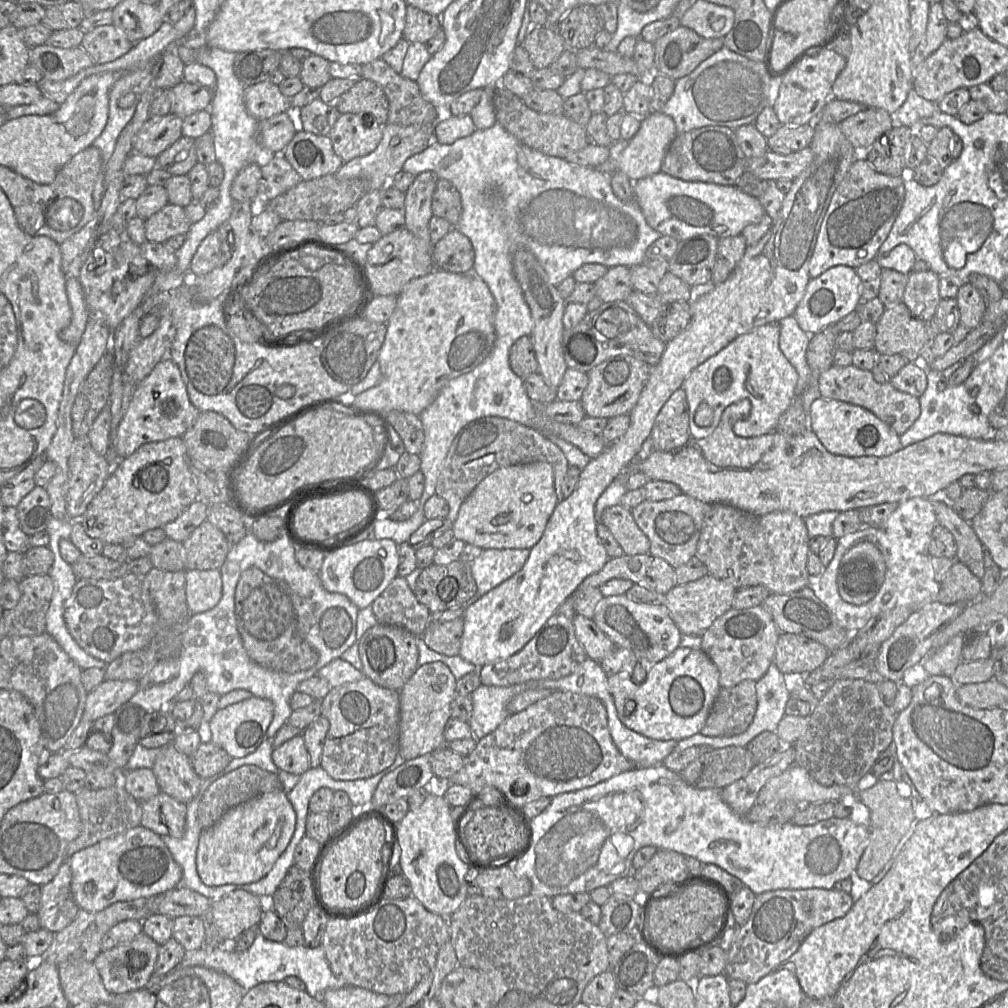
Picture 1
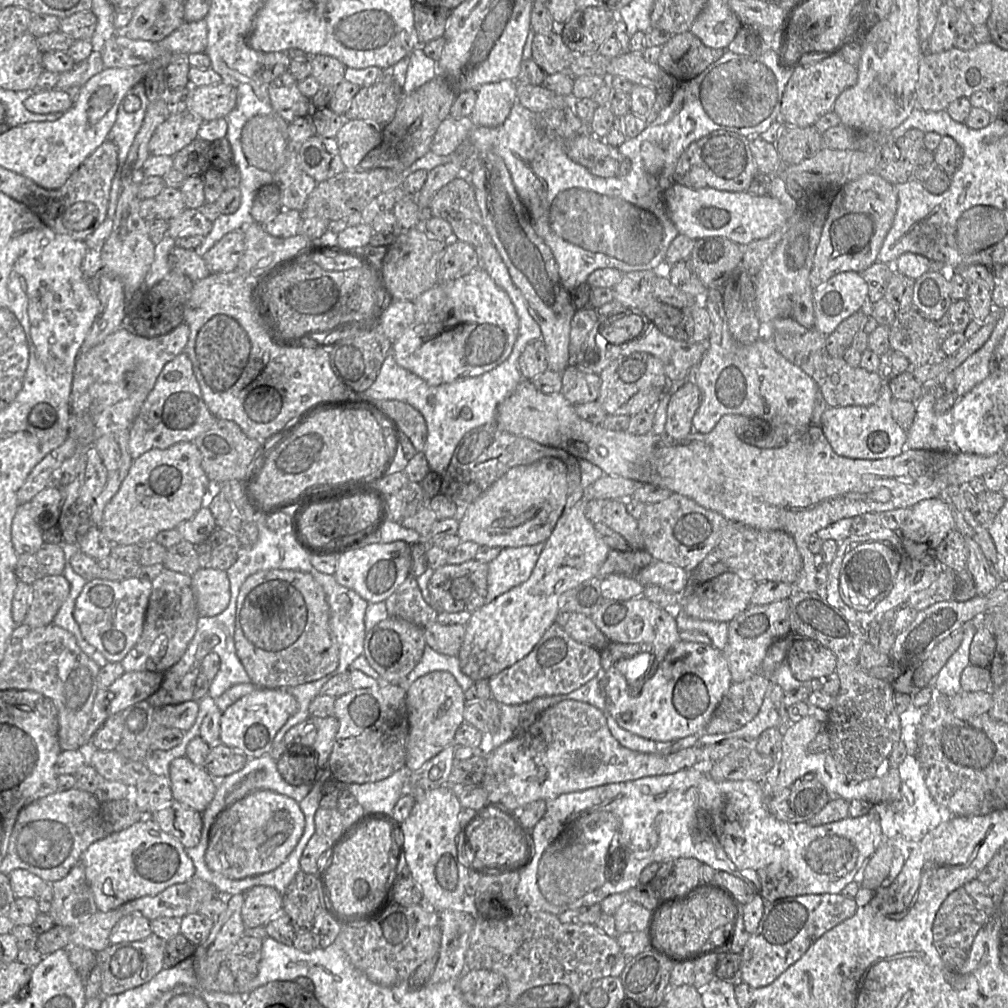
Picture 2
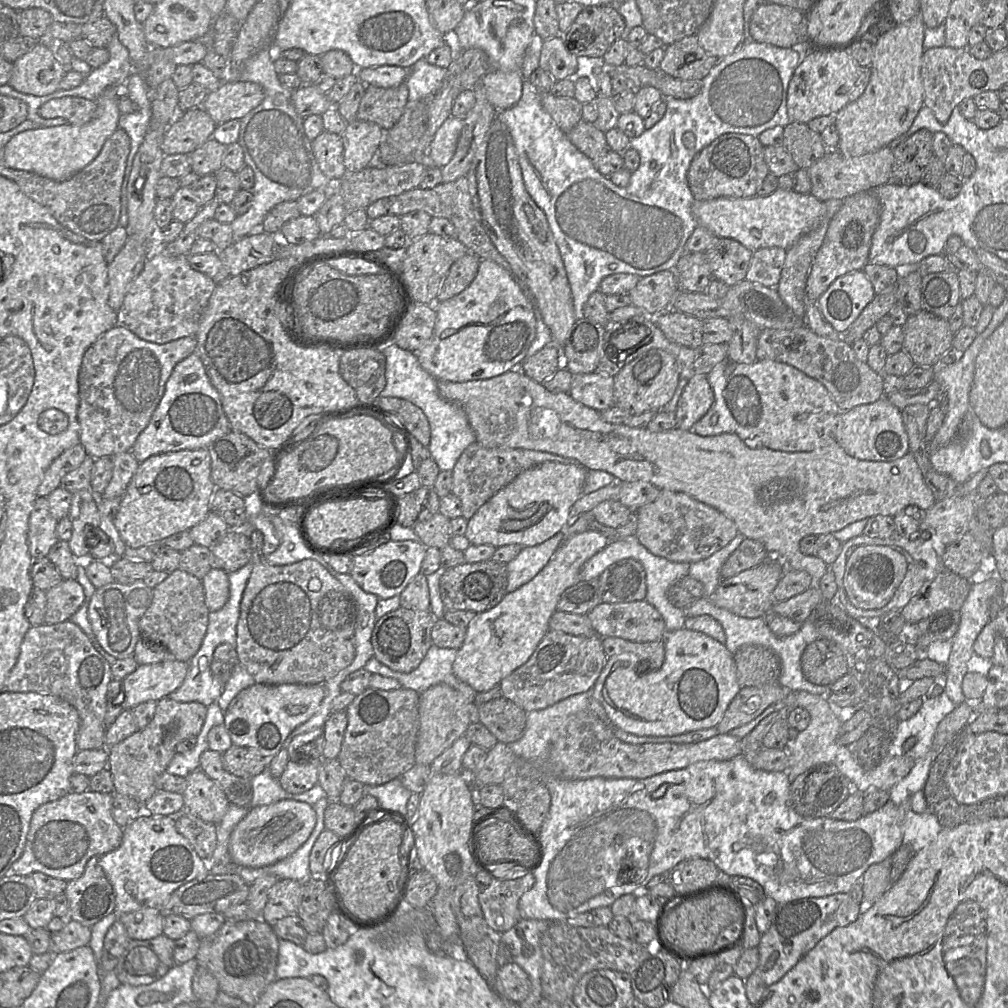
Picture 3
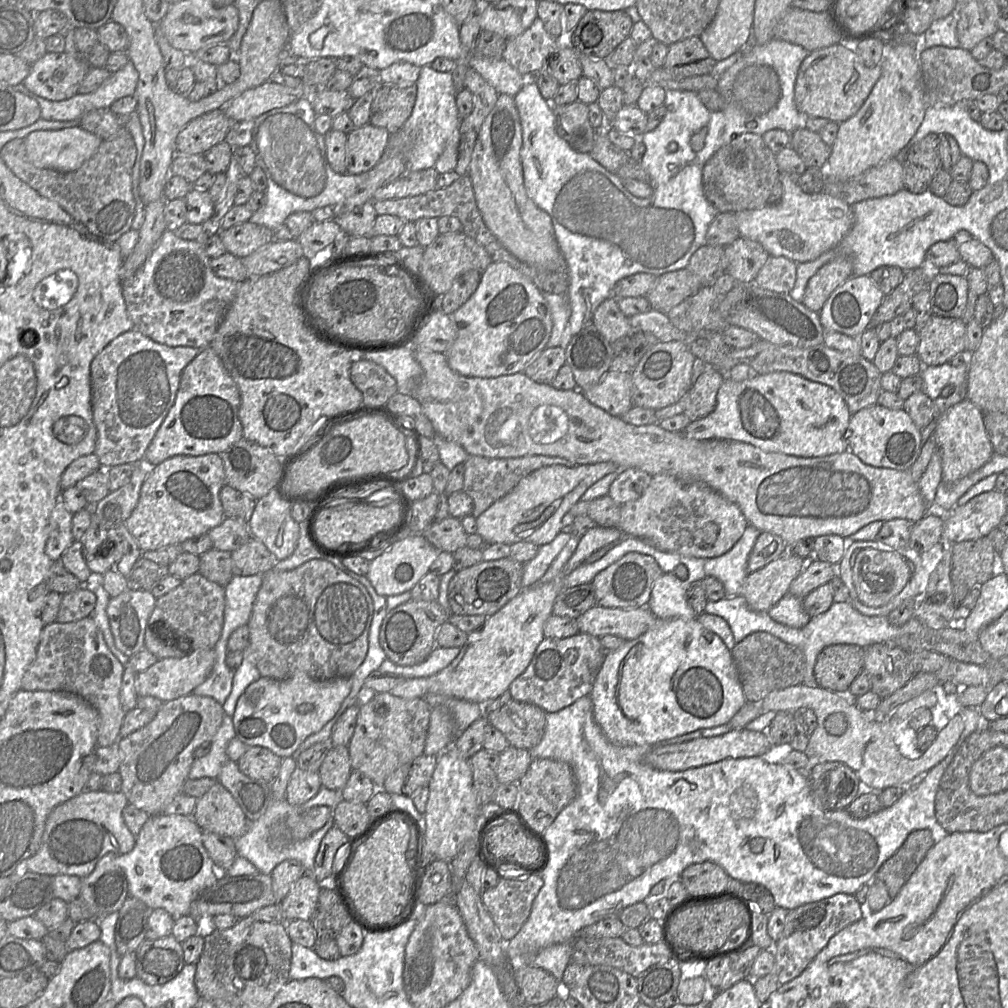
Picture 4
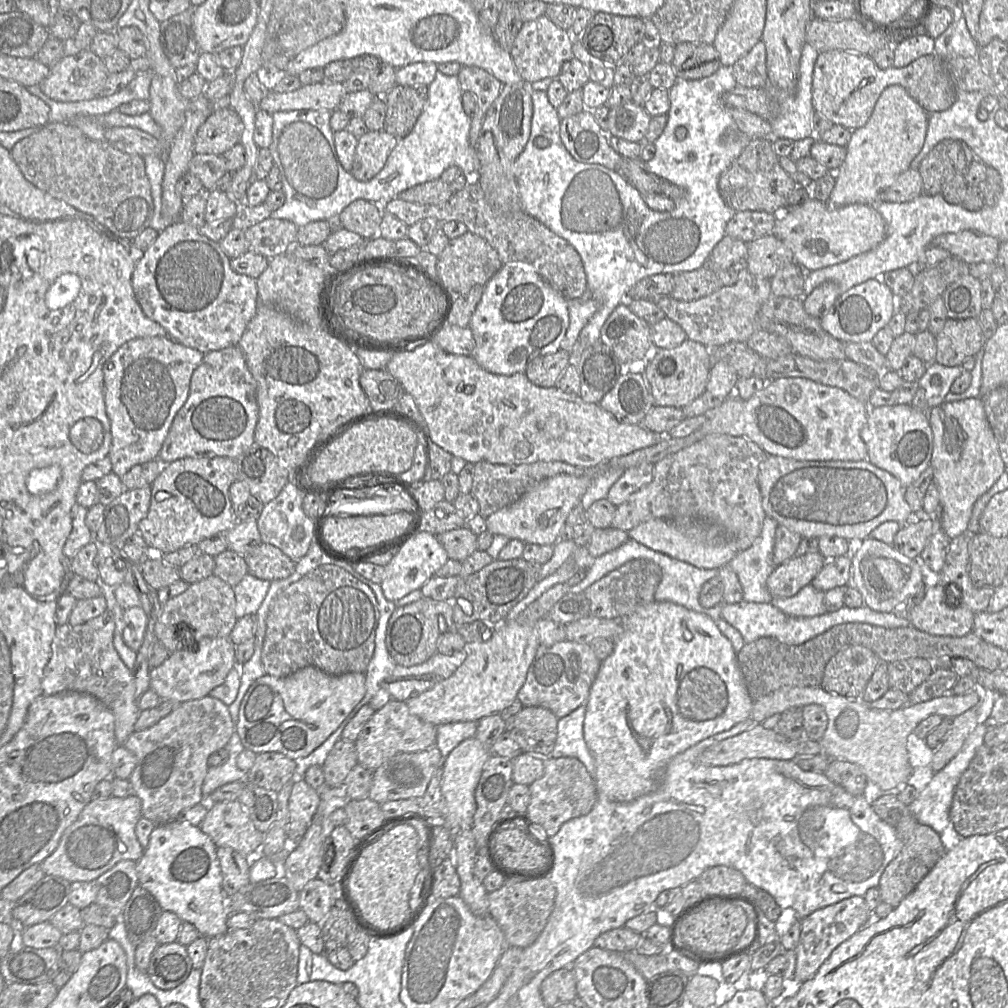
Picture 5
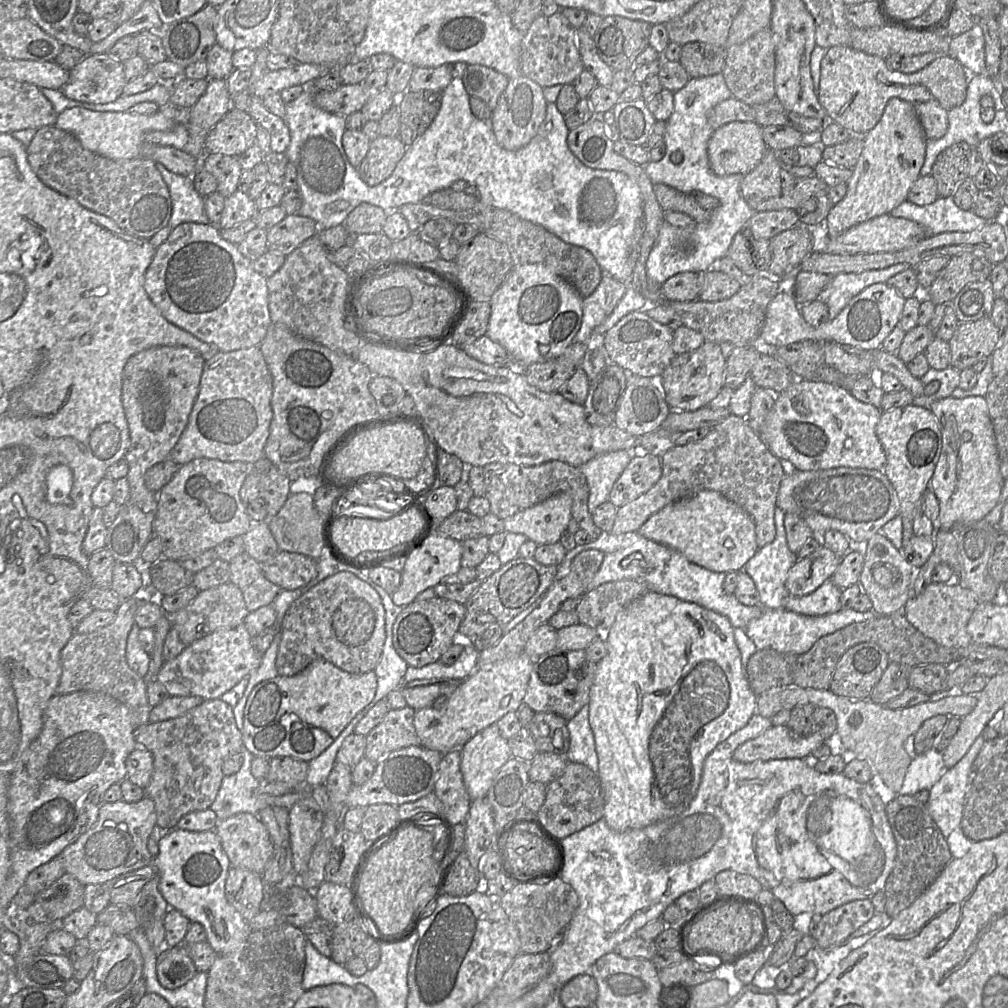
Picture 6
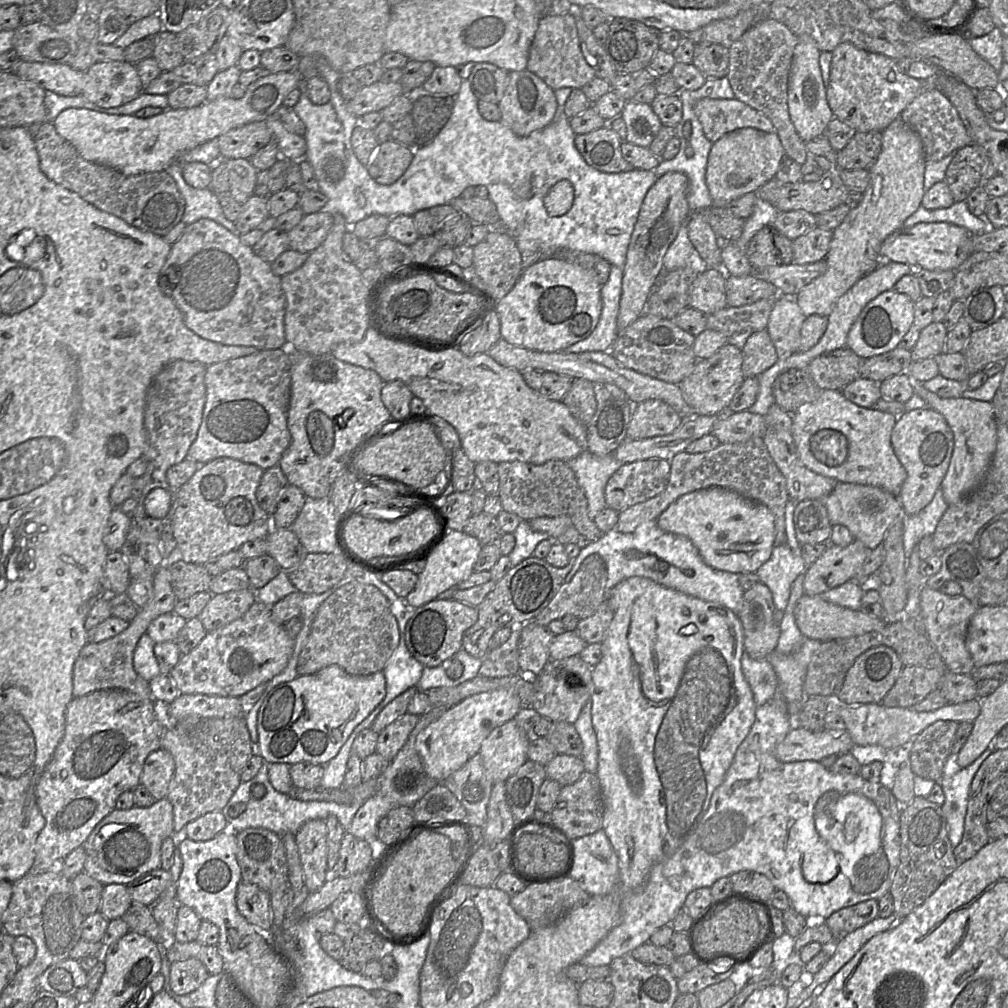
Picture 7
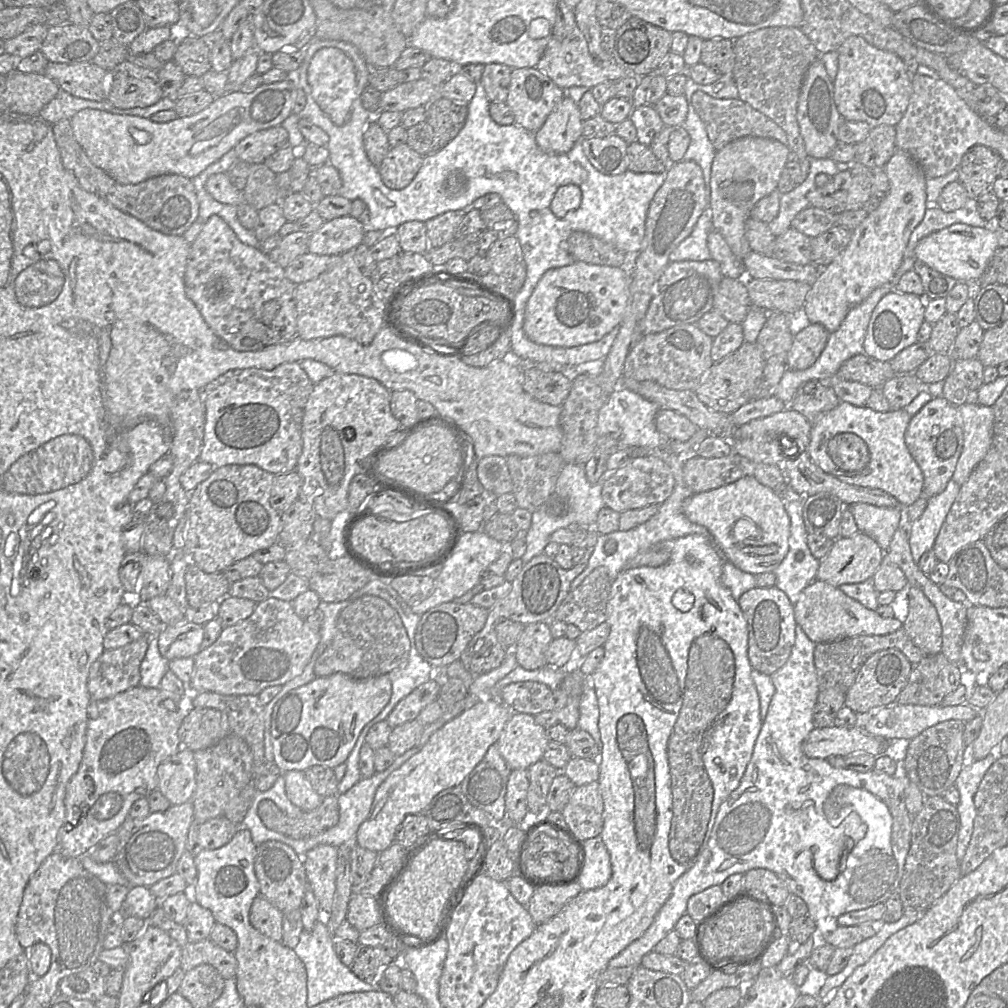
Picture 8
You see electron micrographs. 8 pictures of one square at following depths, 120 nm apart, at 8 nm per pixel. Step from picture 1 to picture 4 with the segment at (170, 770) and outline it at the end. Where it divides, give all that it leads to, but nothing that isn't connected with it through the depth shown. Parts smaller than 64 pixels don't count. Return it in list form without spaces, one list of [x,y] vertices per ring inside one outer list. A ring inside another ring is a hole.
[[[216,782],[197,798],[191,817],[202,831],[234,840],[242,836],[249,827],[243,811],[220,782]]]

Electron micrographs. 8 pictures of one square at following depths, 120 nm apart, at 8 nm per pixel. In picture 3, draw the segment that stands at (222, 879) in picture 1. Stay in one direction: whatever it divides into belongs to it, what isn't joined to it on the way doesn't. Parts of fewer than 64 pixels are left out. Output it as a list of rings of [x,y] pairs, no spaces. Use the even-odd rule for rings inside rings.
[[[284,799],[269,805],[250,807],[230,834],[228,852],[231,861],[251,868],[272,865],[294,853],[309,838],[315,825],[316,813],[305,802]]]

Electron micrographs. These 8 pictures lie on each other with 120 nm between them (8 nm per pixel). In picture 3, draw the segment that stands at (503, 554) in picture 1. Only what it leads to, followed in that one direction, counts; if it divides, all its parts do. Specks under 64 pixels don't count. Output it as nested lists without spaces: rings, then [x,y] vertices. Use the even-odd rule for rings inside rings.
[[[561,530],[543,543],[523,547],[519,554],[507,563],[507,593],[534,578],[549,562],[565,538],[566,531]]]

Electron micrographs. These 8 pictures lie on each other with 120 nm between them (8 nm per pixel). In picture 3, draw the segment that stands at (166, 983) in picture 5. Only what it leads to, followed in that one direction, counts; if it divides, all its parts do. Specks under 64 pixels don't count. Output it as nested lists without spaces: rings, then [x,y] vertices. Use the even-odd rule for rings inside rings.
[[[161,934],[153,939],[131,940],[113,969],[121,984],[151,984],[175,966],[175,941]]]

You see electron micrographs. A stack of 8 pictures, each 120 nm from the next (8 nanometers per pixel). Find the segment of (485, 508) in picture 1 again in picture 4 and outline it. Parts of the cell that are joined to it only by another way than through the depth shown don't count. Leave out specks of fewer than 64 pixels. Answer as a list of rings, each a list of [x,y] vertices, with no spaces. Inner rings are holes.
[[[612,462],[539,468],[523,477],[509,493],[476,517],[476,533],[482,537],[484,544],[531,542],[540,546],[550,543],[562,529],[563,516],[582,495],[607,474],[620,474],[621,470]]]

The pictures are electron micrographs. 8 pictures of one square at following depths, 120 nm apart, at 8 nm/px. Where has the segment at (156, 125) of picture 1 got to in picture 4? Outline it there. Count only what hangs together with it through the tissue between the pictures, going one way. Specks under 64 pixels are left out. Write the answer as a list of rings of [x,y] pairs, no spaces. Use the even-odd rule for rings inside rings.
[[[214,110],[191,120],[177,135],[177,154],[203,155],[214,145],[225,141],[233,125],[223,110]]]

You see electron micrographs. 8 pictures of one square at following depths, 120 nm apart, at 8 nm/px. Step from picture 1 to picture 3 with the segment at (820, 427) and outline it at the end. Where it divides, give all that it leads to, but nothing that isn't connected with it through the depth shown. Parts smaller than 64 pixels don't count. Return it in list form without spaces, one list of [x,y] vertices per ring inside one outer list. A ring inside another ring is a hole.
[[[886,395],[873,403],[840,411],[835,417],[834,439],[847,454],[860,460],[894,461],[909,452],[902,410],[891,404]]]

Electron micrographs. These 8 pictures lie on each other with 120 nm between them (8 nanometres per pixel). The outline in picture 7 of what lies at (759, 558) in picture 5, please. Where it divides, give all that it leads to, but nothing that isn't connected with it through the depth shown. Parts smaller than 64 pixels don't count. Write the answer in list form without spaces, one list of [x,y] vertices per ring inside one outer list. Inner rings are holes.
[[[788,500],[785,505],[785,533],[787,541],[774,545],[771,557],[756,571],[759,579],[771,591],[773,602],[784,611],[795,579],[808,567],[801,555],[801,544],[796,538],[793,515],[798,501]]]

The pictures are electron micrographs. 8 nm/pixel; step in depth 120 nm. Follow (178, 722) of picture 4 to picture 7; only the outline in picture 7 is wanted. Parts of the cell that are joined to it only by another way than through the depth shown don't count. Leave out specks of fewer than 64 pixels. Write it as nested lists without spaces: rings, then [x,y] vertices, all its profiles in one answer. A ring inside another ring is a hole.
[[[209,717],[200,719],[192,730],[178,730],[176,724],[165,726],[161,749],[169,752],[175,762],[175,772],[169,786],[167,800],[173,807],[174,830],[179,831],[189,822],[208,812],[221,812],[241,783],[241,774],[255,754],[255,745],[243,717]]]

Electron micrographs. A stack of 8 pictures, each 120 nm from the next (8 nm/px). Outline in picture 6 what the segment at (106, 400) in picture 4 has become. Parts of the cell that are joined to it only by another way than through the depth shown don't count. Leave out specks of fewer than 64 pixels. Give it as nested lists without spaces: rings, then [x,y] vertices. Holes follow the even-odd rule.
[[[158,346],[130,357],[122,379],[122,404],[130,433],[130,445],[124,456],[129,471],[129,503],[145,513],[157,511],[157,493],[147,488],[145,474],[149,468],[168,458],[187,426],[199,392],[205,358],[185,346]]]

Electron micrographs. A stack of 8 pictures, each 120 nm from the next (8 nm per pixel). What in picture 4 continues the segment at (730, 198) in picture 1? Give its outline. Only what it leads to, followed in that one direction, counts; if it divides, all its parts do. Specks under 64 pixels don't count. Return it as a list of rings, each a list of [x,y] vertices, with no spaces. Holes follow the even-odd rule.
[[[781,172],[782,196],[775,204],[734,212],[740,237],[756,241],[770,256],[789,258],[796,263],[812,261],[834,248],[851,230],[851,205],[831,195],[804,192],[789,172]]]

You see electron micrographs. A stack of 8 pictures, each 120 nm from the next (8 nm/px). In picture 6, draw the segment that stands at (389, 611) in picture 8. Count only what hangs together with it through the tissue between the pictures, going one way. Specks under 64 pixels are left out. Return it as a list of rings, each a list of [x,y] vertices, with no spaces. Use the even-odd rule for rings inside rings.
[[[351,572],[326,577],[286,611],[276,655],[278,675],[294,676],[315,660],[326,660],[349,673],[373,671],[386,639],[385,609],[377,591]]]

